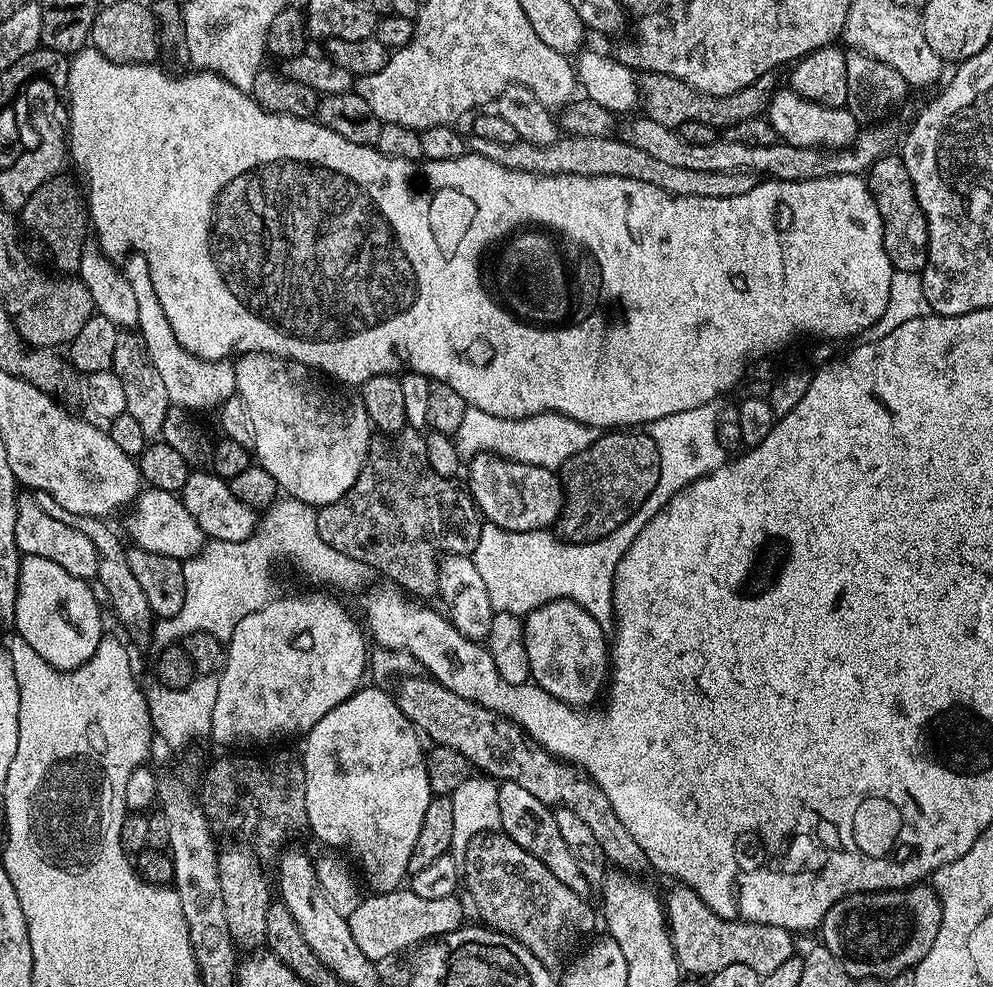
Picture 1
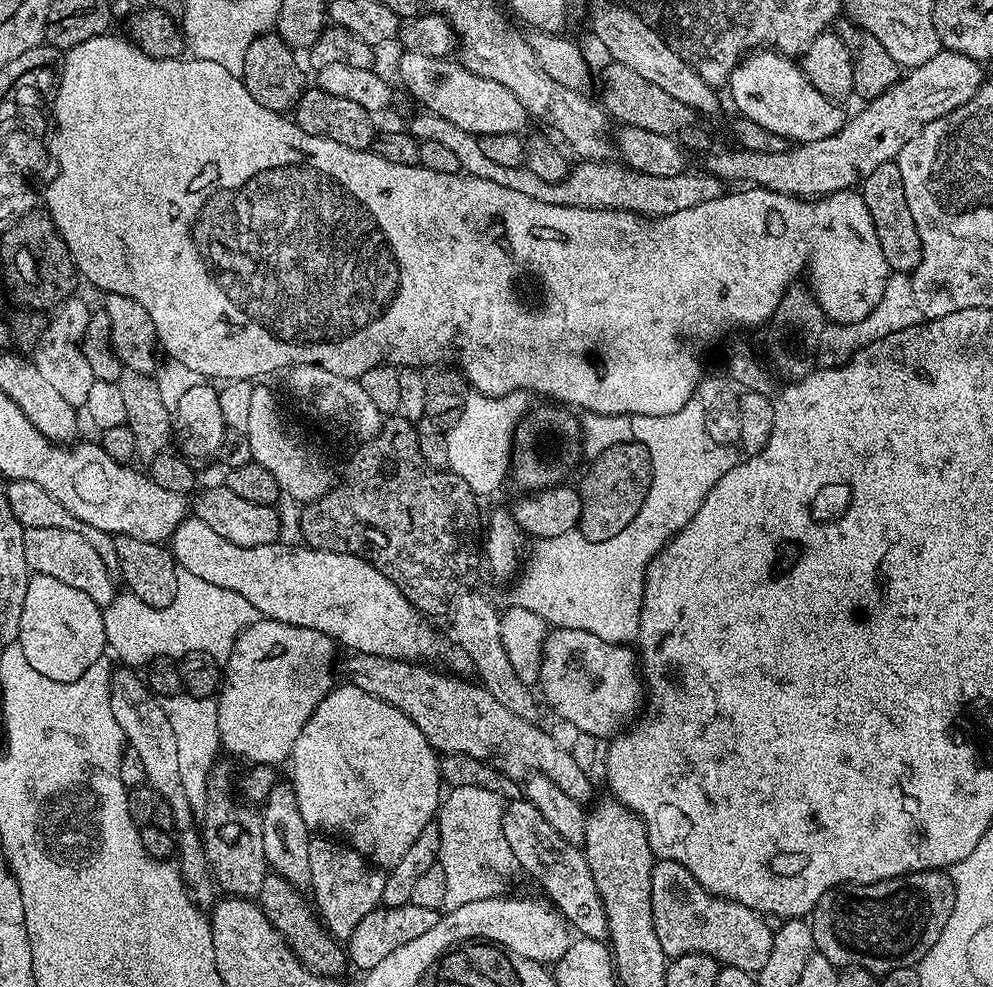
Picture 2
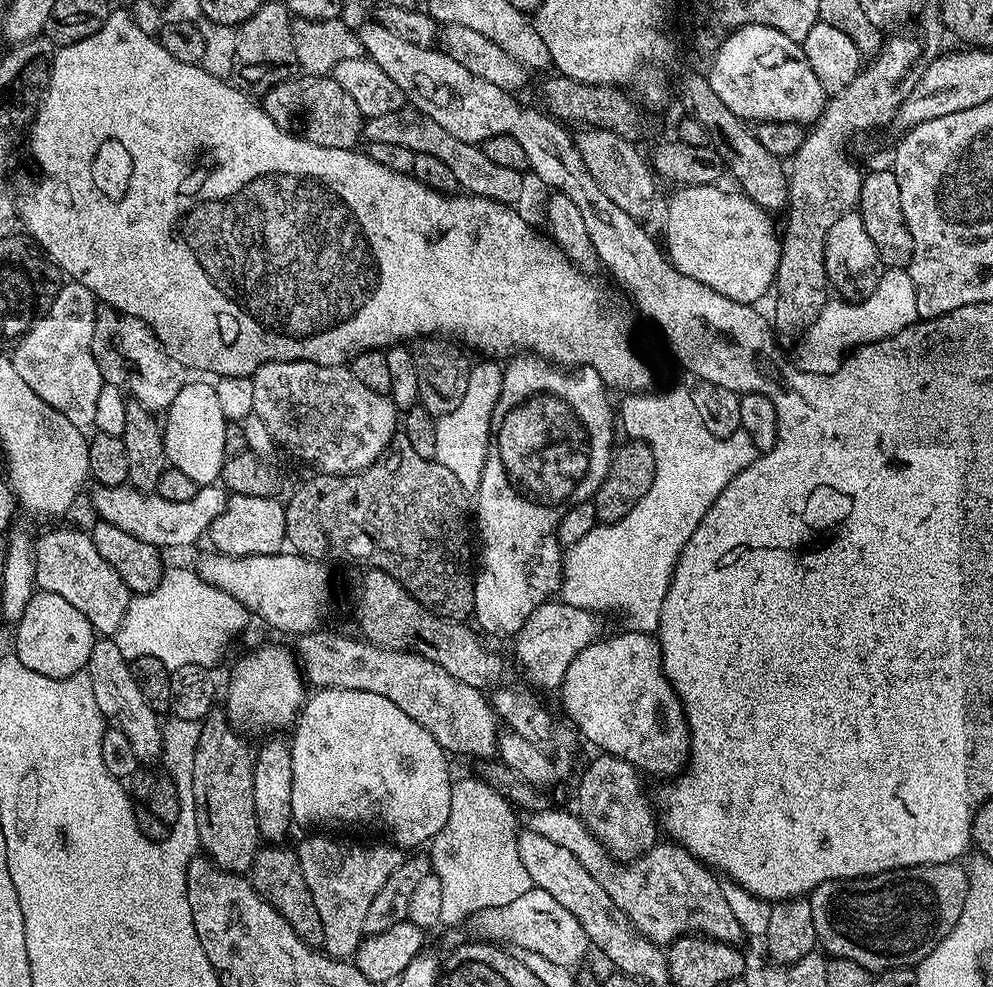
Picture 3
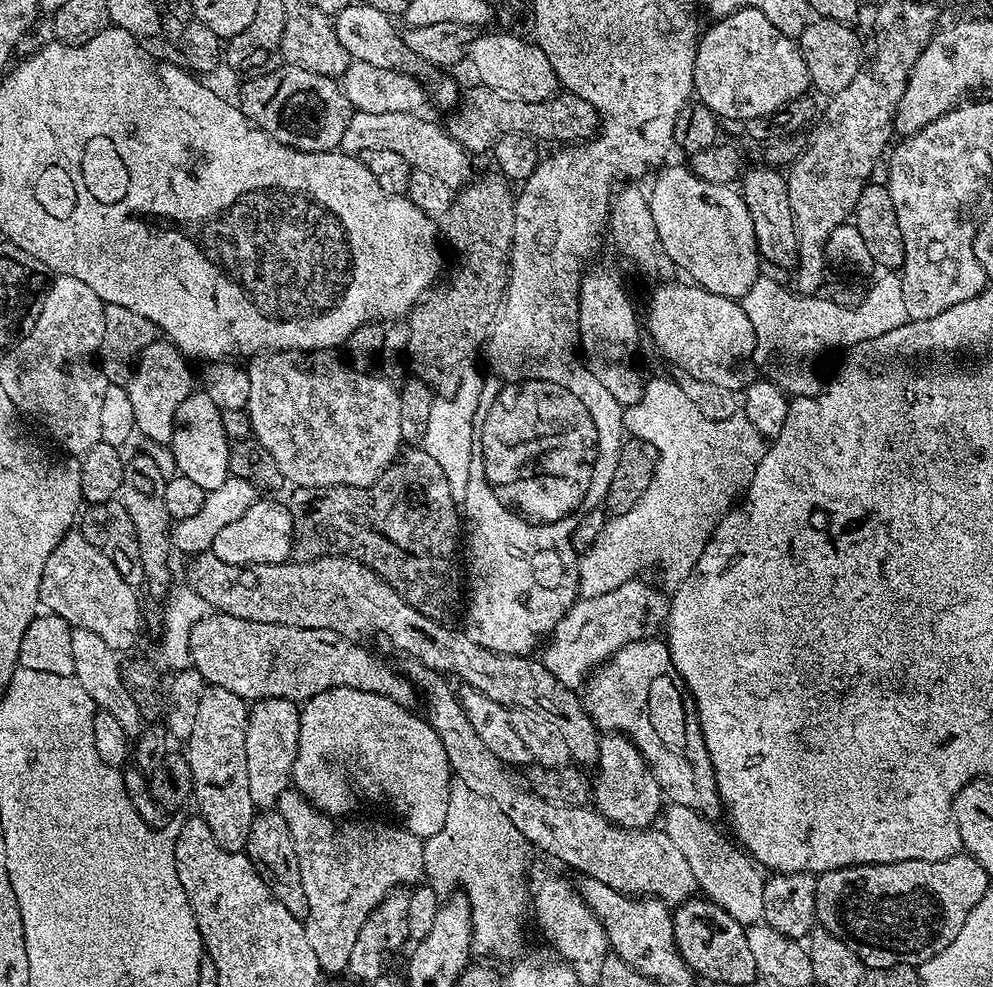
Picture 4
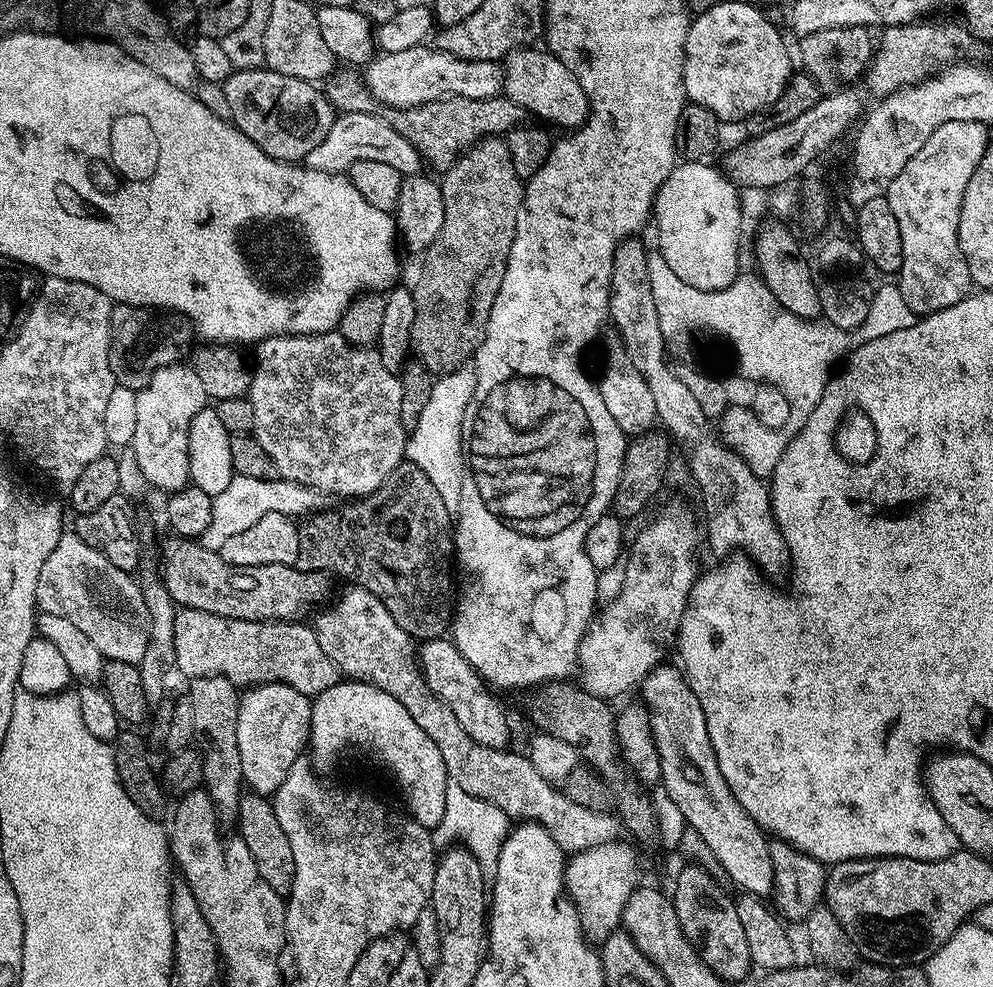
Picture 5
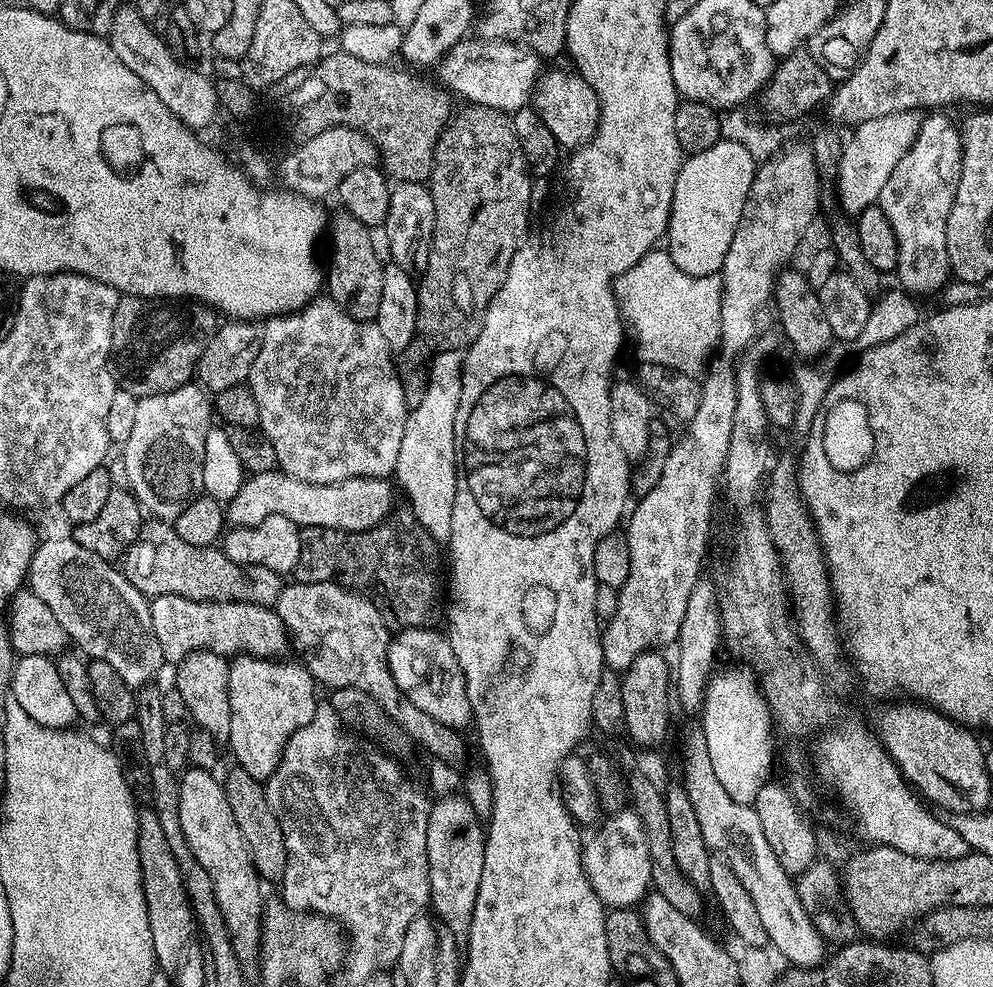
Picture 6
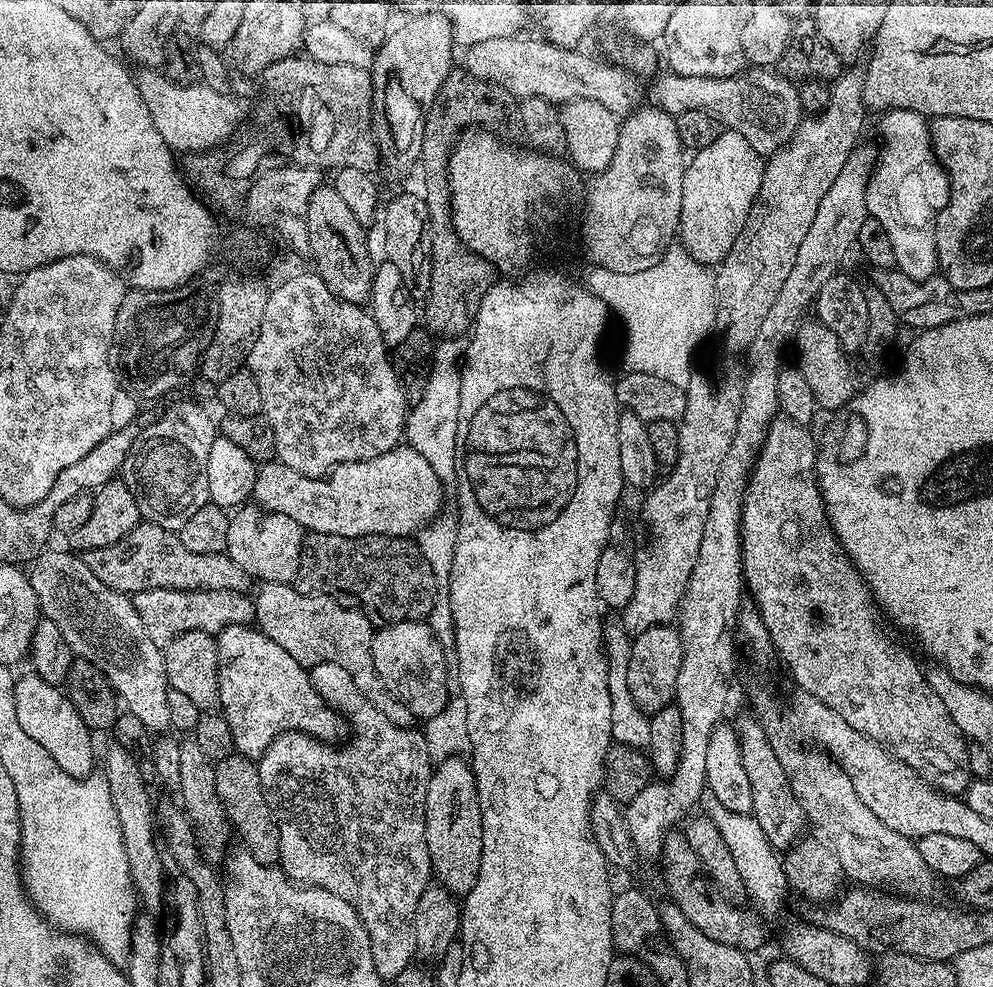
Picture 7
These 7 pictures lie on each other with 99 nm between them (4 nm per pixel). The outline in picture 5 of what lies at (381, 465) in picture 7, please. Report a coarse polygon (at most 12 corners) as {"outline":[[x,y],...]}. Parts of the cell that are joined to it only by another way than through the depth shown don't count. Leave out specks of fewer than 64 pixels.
{"outline":[[233,475],[198,538],[211,552],[266,514],[303,518],[325,493]]}

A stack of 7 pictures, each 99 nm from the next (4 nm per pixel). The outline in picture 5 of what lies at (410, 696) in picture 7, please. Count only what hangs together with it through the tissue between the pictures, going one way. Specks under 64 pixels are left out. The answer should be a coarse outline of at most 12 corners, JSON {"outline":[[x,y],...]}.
{"outline":[[451,639],[425,640],[418,667],[458,726],[491,748],[512,732],[497,693]]}

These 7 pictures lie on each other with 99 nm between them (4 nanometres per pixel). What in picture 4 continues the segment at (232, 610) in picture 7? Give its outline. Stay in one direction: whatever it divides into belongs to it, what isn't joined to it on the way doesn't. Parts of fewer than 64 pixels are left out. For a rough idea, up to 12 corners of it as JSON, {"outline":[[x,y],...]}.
{"outline":[[209,614],[188,659],[255,702],[418,688],[334,630]]}

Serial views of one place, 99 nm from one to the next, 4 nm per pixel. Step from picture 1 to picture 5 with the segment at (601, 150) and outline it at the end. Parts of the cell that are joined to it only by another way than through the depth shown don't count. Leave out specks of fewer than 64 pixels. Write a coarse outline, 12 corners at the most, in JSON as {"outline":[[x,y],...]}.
{"outline":[[340,112],[307,167],[347,173],[386,162],[401,177],[422,157],[391,119]]}

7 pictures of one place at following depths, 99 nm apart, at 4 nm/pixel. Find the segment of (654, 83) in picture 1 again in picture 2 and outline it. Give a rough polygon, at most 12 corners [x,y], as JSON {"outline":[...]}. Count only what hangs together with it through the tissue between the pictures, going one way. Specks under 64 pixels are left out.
{"outline":[[609,63],[613,121],[679,137],[694,111],[630,66]]}

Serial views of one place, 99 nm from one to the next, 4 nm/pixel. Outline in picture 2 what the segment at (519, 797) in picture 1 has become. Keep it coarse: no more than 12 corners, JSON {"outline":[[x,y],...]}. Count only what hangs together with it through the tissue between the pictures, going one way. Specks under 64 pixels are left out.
{"outline":[[526,798],[505,803],[517,865],[580,936],[607,941],[583,851]]}

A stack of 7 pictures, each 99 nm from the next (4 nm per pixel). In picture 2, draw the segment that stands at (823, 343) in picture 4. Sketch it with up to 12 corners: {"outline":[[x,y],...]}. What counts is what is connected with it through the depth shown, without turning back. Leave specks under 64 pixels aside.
{"outline":[[892,272],[866,318],[829,323],[819,367],[921,323],[912,277]]}

